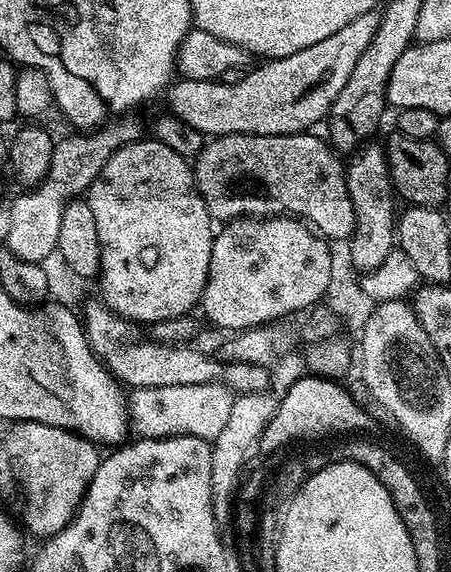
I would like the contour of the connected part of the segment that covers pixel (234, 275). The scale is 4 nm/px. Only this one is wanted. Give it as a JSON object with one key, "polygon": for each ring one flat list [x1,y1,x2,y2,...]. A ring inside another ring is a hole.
{"polygon":[[243,216,241,220,223,223,214,233,212,258,208,262,208,278,202,291,200,312,218,328,230,328,231,333,260,324,281,321,281,316,311,309,326,291,331,291,336,276,336,256,331,245,309,224,293,216]]}

